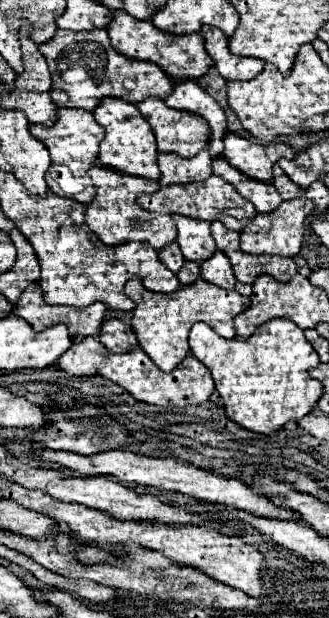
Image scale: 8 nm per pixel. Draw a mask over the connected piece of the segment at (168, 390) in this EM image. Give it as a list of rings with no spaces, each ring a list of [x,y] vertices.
[[[95,338],[75,340],[71,344],[71,348],[59,358],[59,368],[65,370],[69,376],[95,376],[95,374],[99,374],[105,380],[125,388],[135,400],[147,402],[147,404],[157,404],[157,406],[203,404],[209,400],[211,392],[215,390],[209,368],[205,368],[205,364],[201,364],[193,356],[187,356],[173,372],[163,372],[153,364],[153,360],[141,348],[125,352],[125,354],[113,354]]]

